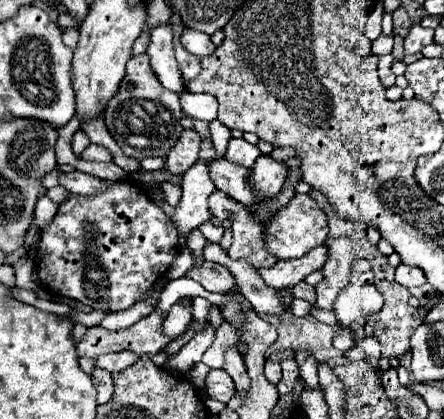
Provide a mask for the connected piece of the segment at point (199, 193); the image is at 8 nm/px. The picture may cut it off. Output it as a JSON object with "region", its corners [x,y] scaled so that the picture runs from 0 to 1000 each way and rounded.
{"region":[[[444,387],[412,415],[412,430],[408,430],[412,468],[394,496],[376,487],[376,477],[358,453],[340,458],[345,482],[376,511],[376,520],[399,544],[399,558],[417,573],[426,554],[448,544],[457,530],[480,530],[484,539],[498,539],[498,525],[489,525],[466,496],[471,463],[484,453],[484,439],[471,420],[466,396],[471,396],[466,387]]]}

